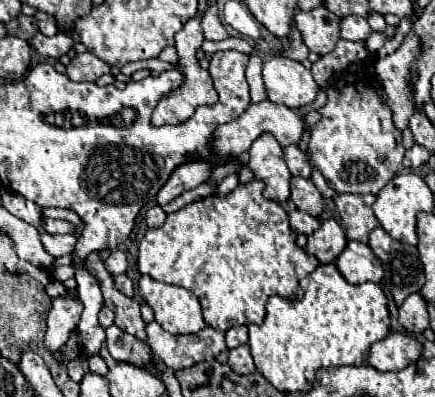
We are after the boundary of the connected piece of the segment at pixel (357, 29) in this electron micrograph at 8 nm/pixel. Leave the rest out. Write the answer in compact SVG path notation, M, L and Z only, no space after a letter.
M344 16L340 20L340 38L344 40L366 40L370 36L370 26L366 22L366 18L358 18L358 16Z

